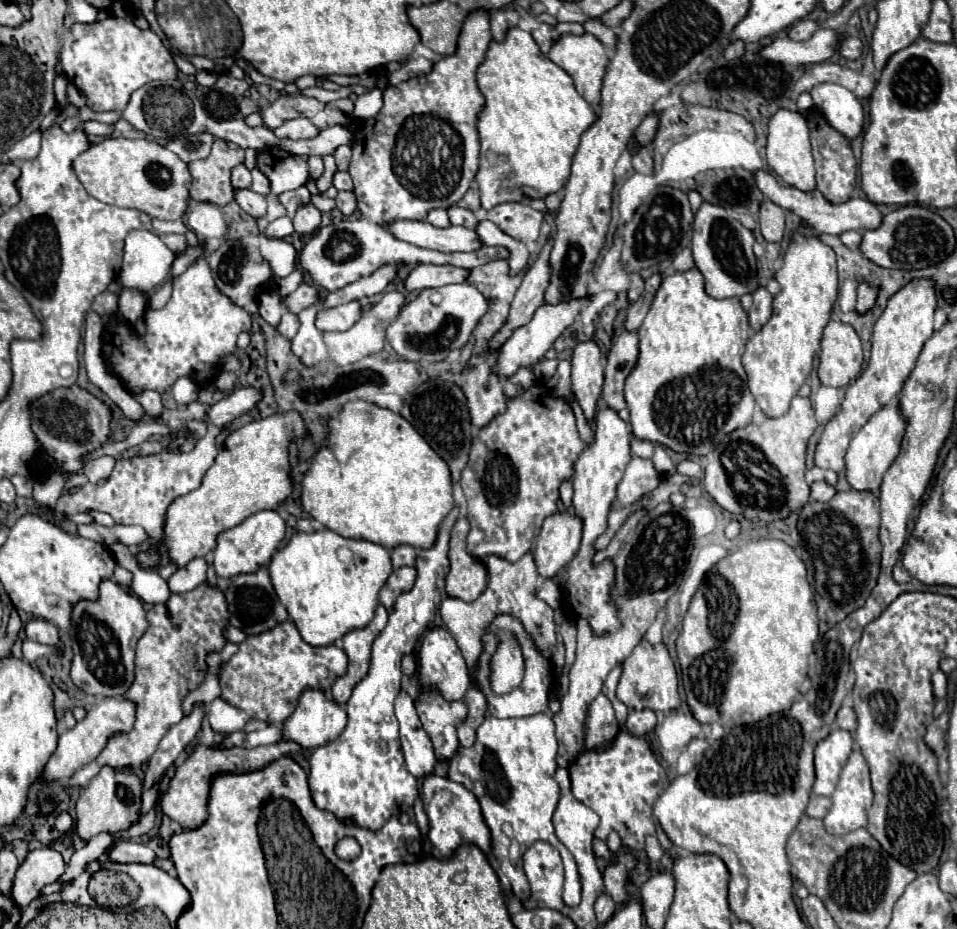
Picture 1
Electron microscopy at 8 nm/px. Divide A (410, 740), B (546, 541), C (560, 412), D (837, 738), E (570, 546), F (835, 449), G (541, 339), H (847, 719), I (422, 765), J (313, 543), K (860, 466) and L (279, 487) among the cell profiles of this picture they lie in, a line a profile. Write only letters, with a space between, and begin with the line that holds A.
A I
B E
C
D
F
G
H
J
K
L

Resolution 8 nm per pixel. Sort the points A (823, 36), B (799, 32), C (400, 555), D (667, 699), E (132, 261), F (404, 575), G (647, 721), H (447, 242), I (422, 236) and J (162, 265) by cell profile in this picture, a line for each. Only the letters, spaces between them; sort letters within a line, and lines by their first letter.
A
B
C
D
E J
F
G
H I

